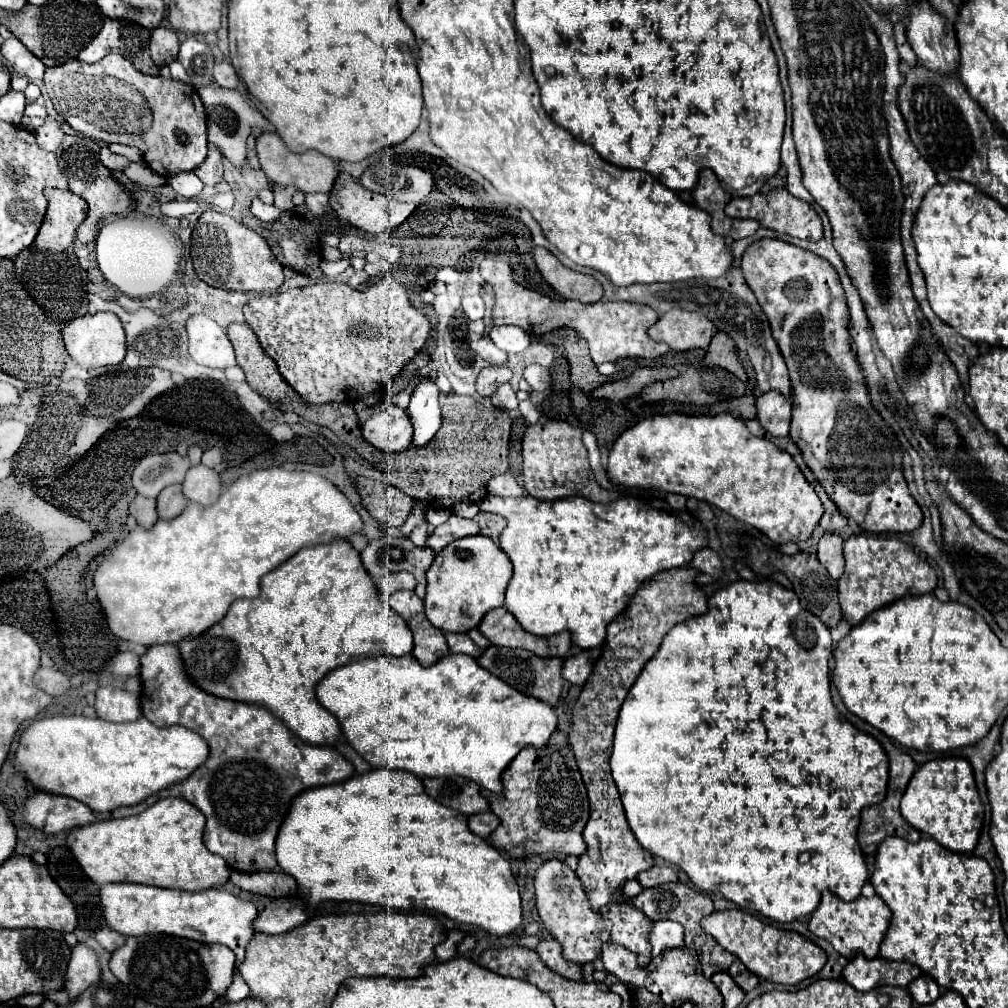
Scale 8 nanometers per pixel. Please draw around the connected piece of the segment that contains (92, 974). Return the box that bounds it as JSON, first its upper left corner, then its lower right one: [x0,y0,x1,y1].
[65,943,101,999]

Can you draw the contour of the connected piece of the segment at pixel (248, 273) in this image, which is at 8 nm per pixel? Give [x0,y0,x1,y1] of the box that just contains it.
[191,209,283,291]

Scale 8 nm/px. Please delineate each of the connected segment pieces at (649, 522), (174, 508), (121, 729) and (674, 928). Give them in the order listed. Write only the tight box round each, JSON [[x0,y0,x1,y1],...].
[[501,495,709,649],[157,485,187,519],[15,715,207,813],[649,921,685,957]]

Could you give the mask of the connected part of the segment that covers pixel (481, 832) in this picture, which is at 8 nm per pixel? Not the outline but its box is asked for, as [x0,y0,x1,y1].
[469,811,499,839]

